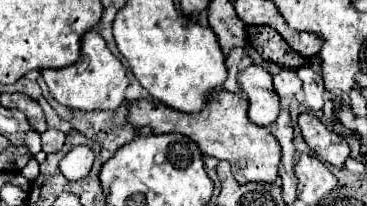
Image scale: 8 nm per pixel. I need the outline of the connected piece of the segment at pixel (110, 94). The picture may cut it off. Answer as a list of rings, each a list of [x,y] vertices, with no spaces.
[[[87,30],[83,34],[81,56],[75,64],[67,68],[59,68],[59,70],[43,70],[43,78],[51,90],[51,96],[59,104],[73,108],[73,110],[83,110],[83,112],[101,110],[101,108],[105,110],[119,108],[125,100],[125,88],[129,86],[125,66],[119,62],[119,58],[111,54],[105,40],[95,30]]]

